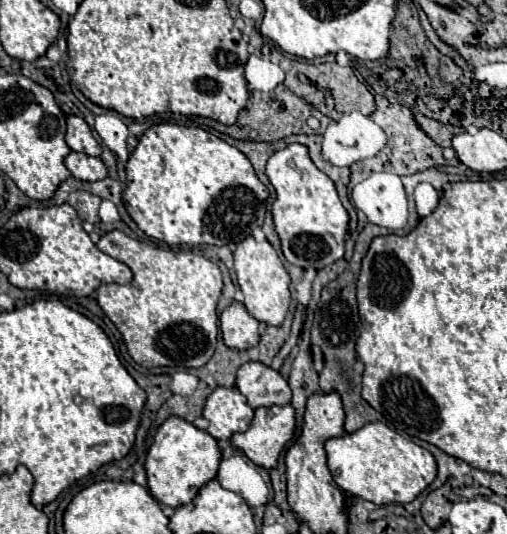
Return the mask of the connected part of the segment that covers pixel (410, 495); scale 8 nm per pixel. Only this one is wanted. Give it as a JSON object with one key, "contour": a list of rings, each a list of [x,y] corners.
{"contour":[[[381,422],[367,424],[353,434],[325,442],[327,466],[335,484],[357,498],[373,504],[403,504],[415,500],[437,476],[437,462],[431,452],[403,438]]]}

